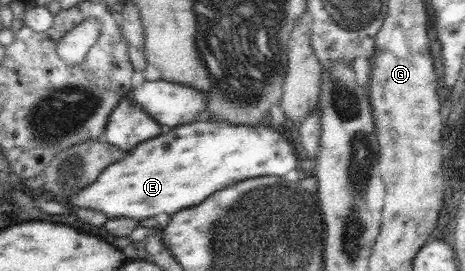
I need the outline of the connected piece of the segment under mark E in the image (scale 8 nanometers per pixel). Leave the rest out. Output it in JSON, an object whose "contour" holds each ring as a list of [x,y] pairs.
{"contour":[[[201,117],[202,122],[182,124],[168,133],[160,133],[154,138],[141,142],[134,150],[125,153],[116,163],[110,164],[102,174],[90,185],[84,187],[72,202],[80,208],[93,208],[106,212],[108,218],[130,217],[141,221],[156,216],[160,212],[173,215],[178,210],[196,206],[204,202],[210,195],[228,184],[256,178],[256,176],[284,176],[288,172],[296,172],[296,149],[272,125],[244,126],[244,124],[226,124],[226,122]]]}

